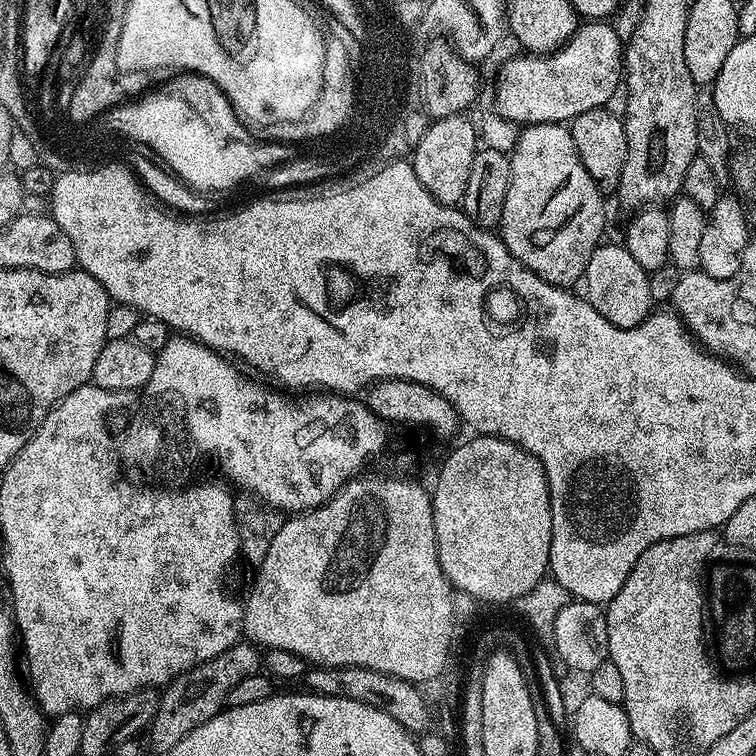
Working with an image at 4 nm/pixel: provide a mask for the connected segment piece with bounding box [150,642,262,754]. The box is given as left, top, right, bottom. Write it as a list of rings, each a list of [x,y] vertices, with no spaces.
[[[238,642],[230,646],[230,650],[218,654],[218,658],[210,658],[204,664],[182,673],[159,693],[160,705],[150,725],[153,746],[160,754],[167,754],[171,748],[178,746],[178,742],[182,742],[182,738],[186,738],[186,734],[190,734],[190,730],[198,730],[198,726],[223,712],[230,690],[234,690],[242,678],[257,675],[261,668],[261,649],[251,642]]]

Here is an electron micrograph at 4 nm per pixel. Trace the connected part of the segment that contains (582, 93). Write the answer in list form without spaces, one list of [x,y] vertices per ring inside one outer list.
[[[584,22],[577,27],[576,33],[555,52],[514,55],[495,73],[494,112],[512,126],[517,124],[527,126],[529,124],[564,124],[572,121],[578,114],[586,114],[586,110],[605,107],[610,94],[614,94],[614,90],[621,87],[624,59],[622,36],[620,40],[619,34],[610,25],[611,23],[608,22]]]

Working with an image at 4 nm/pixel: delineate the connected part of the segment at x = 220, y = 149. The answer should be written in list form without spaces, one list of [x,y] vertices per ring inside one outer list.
[[[180,74],[177,80],[172,80],[168,85],[165,86],[164,92],[149,91],[147,95],[143,97],[135,108],[128,108],[125,112],[116,112],[116,115],[112,116],[113,122],[119,125],[121,128],[127,129],[129,133],[134,136],[140,136],[141,139],[147,140],[149,144],[152,144],[154,148],[159,148],[160,153],[163,153],[165,161],[167,162],[168,171],[172,172],[174,176],[184,181],[189,188],[196,189],[199,185],[203,185],[204,188],[220,188],[227,184],[232,184],[232,181],[236,183],[244,184],[241,177],[249,176],[250,178],[255,177],[255,170],[258,166],[262,166],[267,169],[269,166],[275,165],[277,162],[283,162],[286,158],[286,150],[284,145],[272,142],[268,149],[259,148],[258,145],[252,141],[253,133],[246,127],[245,121],[241,117],[236,115],[236,110],[233,108],[232,103],[224,97],[224,91],[219,88],[217,84],[210,78],[205,76],[198,76],[195,74]]]

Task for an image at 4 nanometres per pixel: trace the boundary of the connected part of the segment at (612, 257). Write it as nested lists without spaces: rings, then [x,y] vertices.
[[[601,243],[600,247],[590,254],[590,262],[586,262],[584,279],[582,281],[583,295],[588,304],[619,328],[638,326],[653,311],[654,303],[650,294],[649,273],[624,248],[623,243]]]

